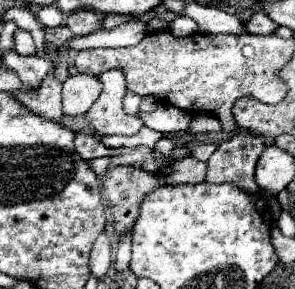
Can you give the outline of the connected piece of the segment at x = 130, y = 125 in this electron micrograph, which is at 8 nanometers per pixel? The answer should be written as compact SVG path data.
M111 69L99 79L103 83L103 93L85 115L89 127L97 135L135 135L143 127L143 121L123 111L123 97L127 91L125 75L119 69Z

